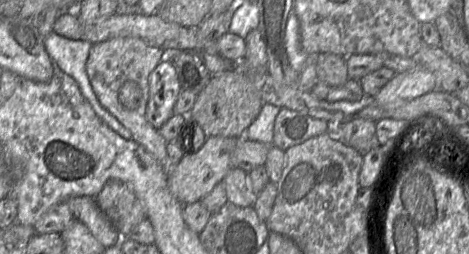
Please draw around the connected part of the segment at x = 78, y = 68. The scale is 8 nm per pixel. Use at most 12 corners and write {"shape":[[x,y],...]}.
{"shape":[[51,32],[52,62],[77,82],[96,115],[123,139],[131,132],[101,105],[86,72],[93,44]]}

